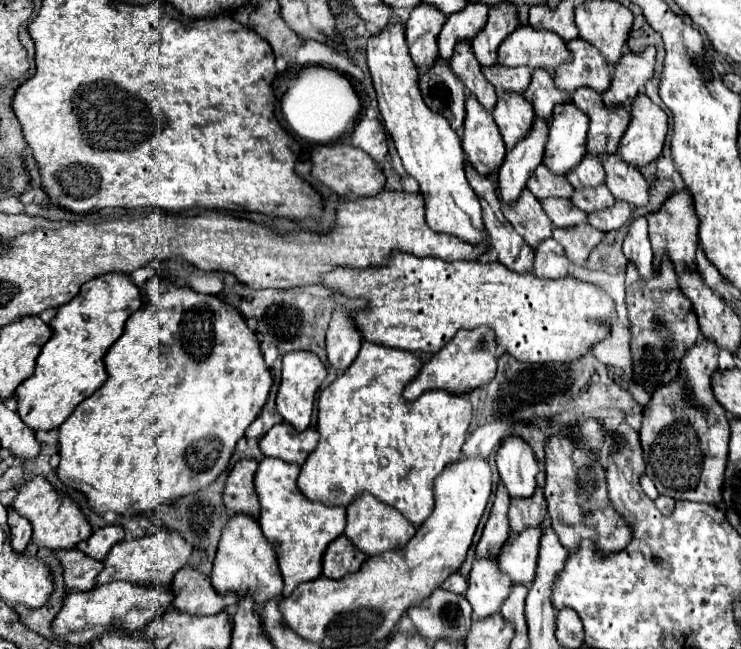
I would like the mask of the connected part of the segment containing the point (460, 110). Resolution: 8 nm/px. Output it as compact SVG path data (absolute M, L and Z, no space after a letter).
M436 58L434 66L420 76L420 88L426 106L446 116L454 130L464 124L466 90L464 84L456 80L456 74L448 68L448 60Z

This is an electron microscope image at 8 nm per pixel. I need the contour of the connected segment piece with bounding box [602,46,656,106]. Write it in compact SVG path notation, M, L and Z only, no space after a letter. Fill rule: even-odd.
M648 46L642 54L628 50L614 68L612 84L608 92L604 92L602 96L604 104L606 106L618 106L618 104L630 106L630 102L642 92L644 84L652 78L654 62L656 62L654 46Z

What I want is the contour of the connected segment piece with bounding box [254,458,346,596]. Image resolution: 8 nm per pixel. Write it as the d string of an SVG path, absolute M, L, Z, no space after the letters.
M264 458L254 478L256 492L262 504L262 532L270 542L278 544L278 562L284 578L284 596L288 596L298 584L314 580L322 574L324 550L332 540L336 540L344 532L346 524L346 508L312 502L298 490L298 468L298 464L288 464L280 458Z

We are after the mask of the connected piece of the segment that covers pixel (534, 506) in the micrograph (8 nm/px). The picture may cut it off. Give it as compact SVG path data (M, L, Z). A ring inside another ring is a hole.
M536 488L534 496L530 496L528 500L510 502L508 520L514 532L522 532L524 528L530 528L530 526L540 526L544 516L546 516L546 500L542 494L542 488Z

